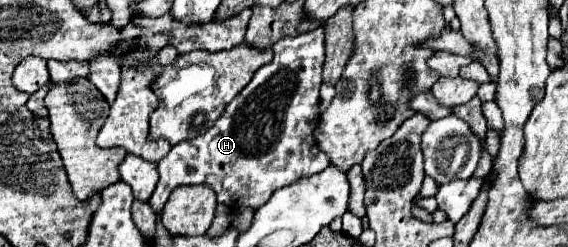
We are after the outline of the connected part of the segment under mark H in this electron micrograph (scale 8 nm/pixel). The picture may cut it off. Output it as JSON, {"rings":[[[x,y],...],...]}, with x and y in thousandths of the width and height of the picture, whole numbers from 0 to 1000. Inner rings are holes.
{"rings":[[[558,109],[551,126],[519,142],[519,150],[498,150],[488,166],[484,231],[477,255],[463,263],[438,344],[396,433],[389,474],[379,490],[371,522],[347,547],[343,563],[319,571],[305,587],[294,636],[280,652],[280,741],[262,806],[262,830],[273,862],[283,862],[287,830],[294,822],[301,773],[315,749],[368,749],[382,814],[389,830],[400,830],[403,846],[428,846],[442,838],[452,854],[463,822],[474,814],[484,765],[512,749],[540,709],[565,700],[576,668],[583,668],[576,619],[569,619],[551,555],[551,530],[558,514],[558,490],[565,474],[565,401],[562,401],[562,352],[565,352],[565,287],[569,287],[569,239],[572,239],[572,134],[569,109]]]}

